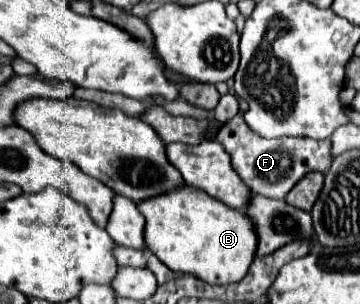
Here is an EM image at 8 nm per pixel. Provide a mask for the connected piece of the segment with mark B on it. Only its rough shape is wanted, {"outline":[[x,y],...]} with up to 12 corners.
{"outline":[[191,185],[139,203],[171,271],[241,281],[257,233]]}

